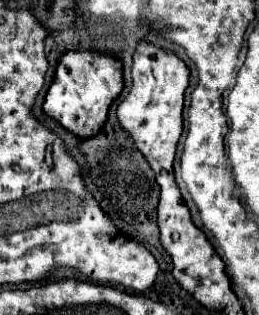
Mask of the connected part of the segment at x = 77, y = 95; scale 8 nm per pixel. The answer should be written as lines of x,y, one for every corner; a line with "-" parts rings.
66,52
58,60
56,76
48,88
42,110
76,138
86,140
100,132
106,122
108,108
118,98
122,88
122,64
116,58
94,52

